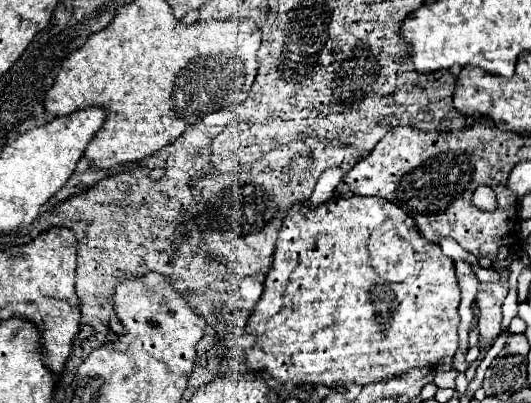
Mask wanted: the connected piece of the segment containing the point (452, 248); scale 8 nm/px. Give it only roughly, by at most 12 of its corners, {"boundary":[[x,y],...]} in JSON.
{"boundary":[[444,238],[439,242],[442,253],[454,260],[468,261],[478,266],[454,239]]}

